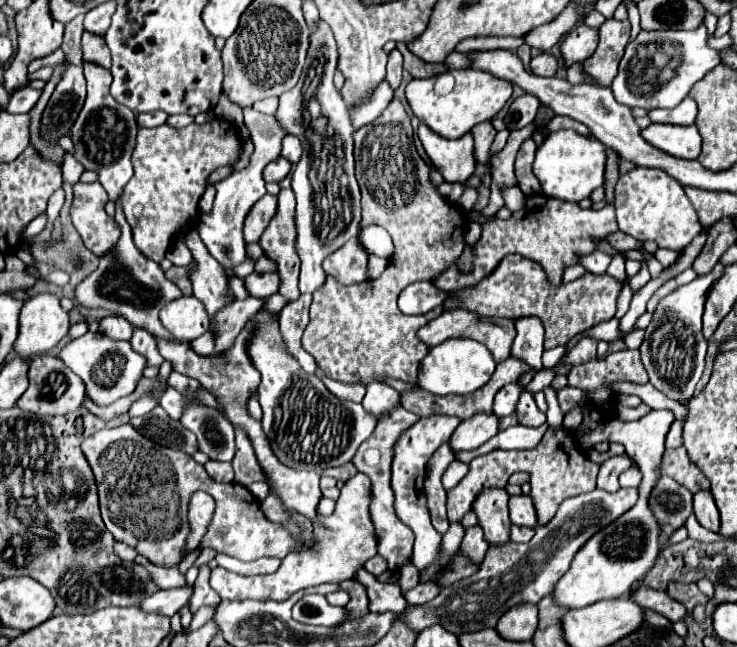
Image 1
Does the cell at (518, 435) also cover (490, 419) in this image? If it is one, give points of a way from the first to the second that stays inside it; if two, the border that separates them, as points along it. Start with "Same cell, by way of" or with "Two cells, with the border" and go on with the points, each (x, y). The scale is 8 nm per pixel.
Two cells, with the border (455, 454), (462, 451), (473, 451), (487, 443), (501, 431)

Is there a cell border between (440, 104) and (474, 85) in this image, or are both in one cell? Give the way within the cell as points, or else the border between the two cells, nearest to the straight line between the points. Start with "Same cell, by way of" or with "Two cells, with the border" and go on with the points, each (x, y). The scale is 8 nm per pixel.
Same cell, by way of (456, 94)

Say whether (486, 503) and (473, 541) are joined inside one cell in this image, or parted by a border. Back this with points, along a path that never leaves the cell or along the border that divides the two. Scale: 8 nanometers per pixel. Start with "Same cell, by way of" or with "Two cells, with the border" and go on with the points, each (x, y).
Two cells, with the border (479, 526), (482, 528), (482, 531), (484, 532), (484, 539), (488, 542), (489, 546)

